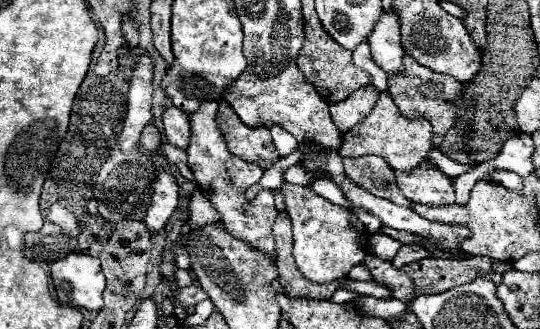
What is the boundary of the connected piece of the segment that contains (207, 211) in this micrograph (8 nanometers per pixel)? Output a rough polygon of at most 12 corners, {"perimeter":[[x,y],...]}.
{"perimeter":[[195,189],[191,193],[189,227],[219,221],[209,197]]}

